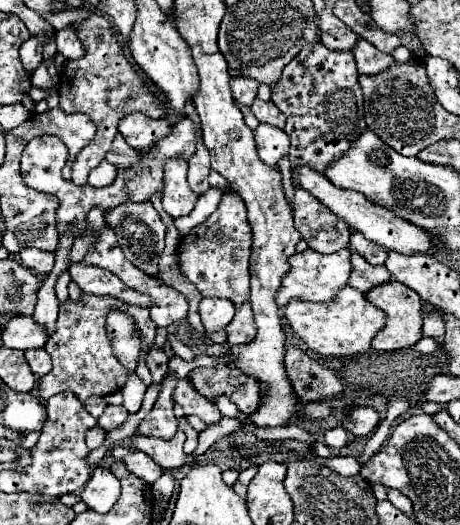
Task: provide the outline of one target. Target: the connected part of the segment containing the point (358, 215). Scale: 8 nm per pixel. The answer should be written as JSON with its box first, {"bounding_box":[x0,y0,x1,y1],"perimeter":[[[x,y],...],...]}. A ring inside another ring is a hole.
{"bounding_box":[292,168,432,252],"perimeter":[[[300,168],[298,172],[292,174],[292,182],[294,186],[304,186],[310,194],[314,194],[322,204],[326,204],[334,214],[338,214],[340,218],[346,218],[346,222],[362,232],[368,240],[384,246],[386,250],[398,250],[398,252],[428,252],[432,248],[432,238],[426,230],[394,216],[390,210],[382,208],[382,206],[374,206],[372,202],[368,202],[362,194],[358,192],[350,192],[350,190],[340,190],[334,184],[330,184],[330,180],[324,174],[318,174],[310,168]]]}

